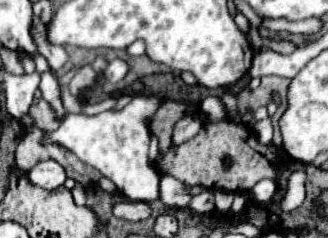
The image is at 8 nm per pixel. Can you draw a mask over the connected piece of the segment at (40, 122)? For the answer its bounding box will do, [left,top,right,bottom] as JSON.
[30,99,62,131]

